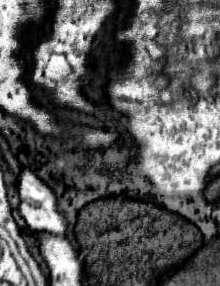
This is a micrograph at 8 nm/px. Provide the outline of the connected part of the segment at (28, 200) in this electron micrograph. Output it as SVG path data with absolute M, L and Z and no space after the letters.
M24 170L18 180L20 214L26 224L36 232L54 236L66 234L66 218L56 206L56 194L30 170Z

